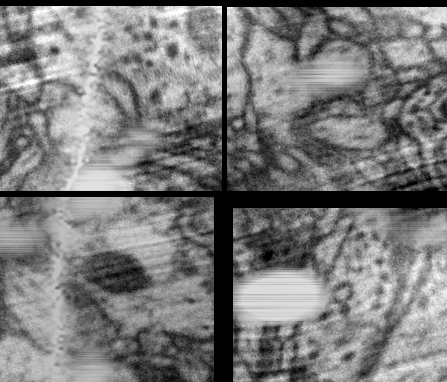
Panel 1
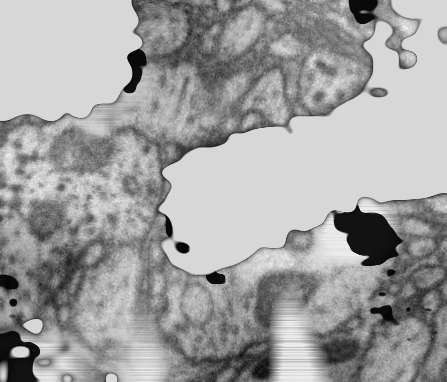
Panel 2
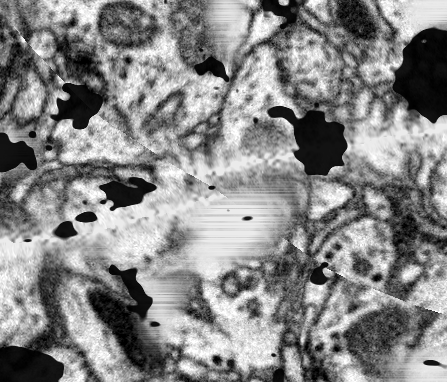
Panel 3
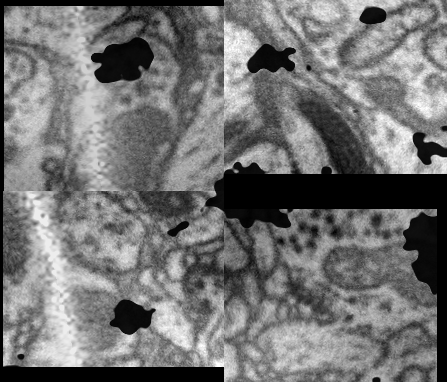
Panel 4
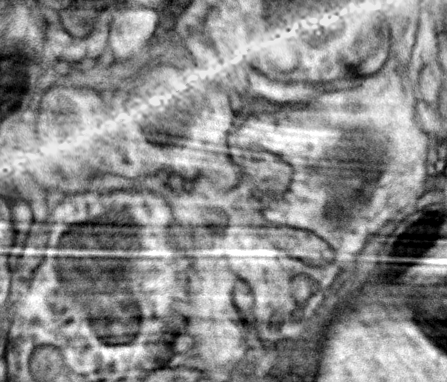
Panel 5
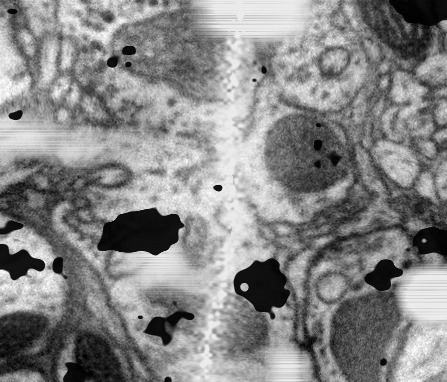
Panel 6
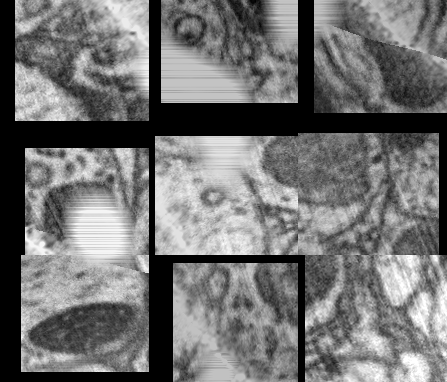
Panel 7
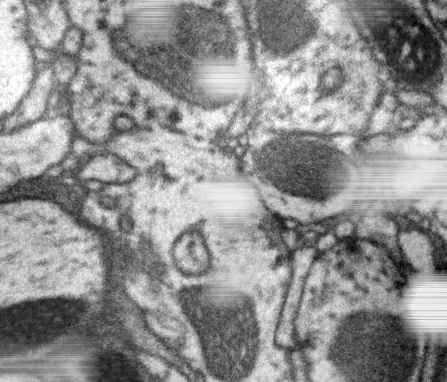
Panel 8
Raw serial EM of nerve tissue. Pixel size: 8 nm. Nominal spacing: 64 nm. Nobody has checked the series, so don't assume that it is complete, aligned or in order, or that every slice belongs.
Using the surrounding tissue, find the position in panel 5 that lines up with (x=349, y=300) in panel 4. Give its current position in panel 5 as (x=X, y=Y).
(x=153, y=307)

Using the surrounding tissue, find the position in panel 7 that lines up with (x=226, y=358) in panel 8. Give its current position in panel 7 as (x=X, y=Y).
(x=415, y=92)

